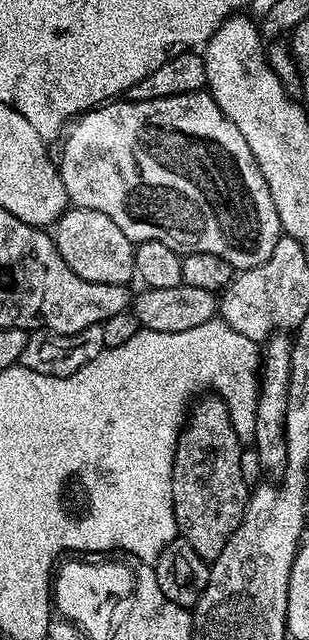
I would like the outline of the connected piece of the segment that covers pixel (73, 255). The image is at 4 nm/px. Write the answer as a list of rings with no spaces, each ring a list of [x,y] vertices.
[[[71,206],[63,211],[58,222],[53,224],[52,238],[60,257],[84,281],[103,283],[104,285],[126,285],[135,278],[134,248],[135,243],[112,221],[112,217],[104,217],[104,213],[96,213],[92,209]]]

